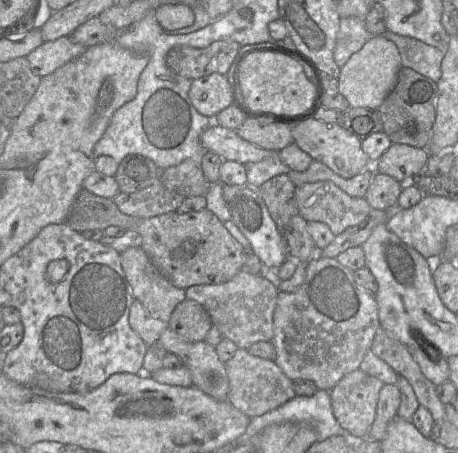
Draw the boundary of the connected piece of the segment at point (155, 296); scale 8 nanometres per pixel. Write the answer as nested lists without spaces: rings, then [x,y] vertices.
[[[141,247],[128,248],[120,253],[120,257],[134,299],[140,301],[153,318],[168,322],[174,308],[186,299],[185,289],[175,287],[162,276]]]

